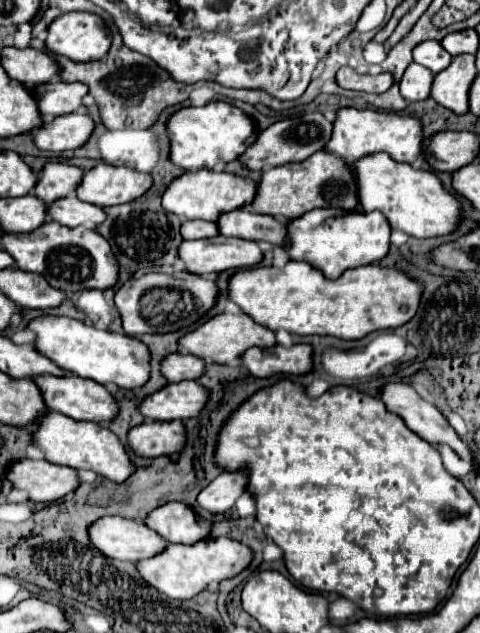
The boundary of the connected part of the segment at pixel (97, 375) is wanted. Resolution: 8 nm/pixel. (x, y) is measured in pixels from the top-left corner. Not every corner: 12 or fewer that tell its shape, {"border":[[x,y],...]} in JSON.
{"border":[[42,315],[36,351],[68,373],[134,389],[148,347],[130,335]]}

